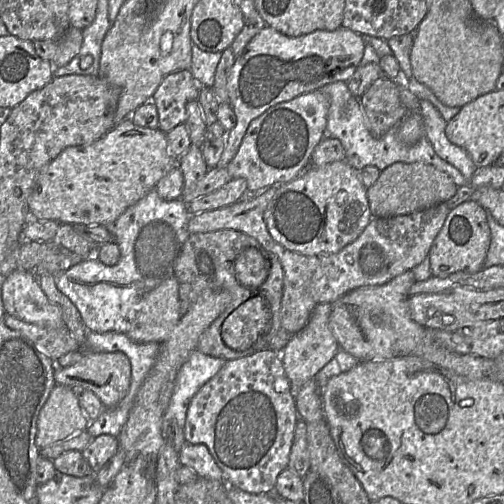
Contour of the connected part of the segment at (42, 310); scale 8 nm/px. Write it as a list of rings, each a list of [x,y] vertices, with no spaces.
[[[17,269],[4,281],[2,301],[7,314],[40,327],[67,328],[61,310],[50,303],[31,272]]]

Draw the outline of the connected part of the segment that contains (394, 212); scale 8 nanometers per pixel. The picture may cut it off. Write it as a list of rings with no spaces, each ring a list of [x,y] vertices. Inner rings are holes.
[[[394,163],[381,171],[377,181],[367,189],[372,218],[409,215],[448,202],[458,187],[444,172],[425,163]]]

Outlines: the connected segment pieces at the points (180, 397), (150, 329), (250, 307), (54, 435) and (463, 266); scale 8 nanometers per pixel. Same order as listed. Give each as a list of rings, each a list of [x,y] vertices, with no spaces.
[[[195,350],[179,369],[173,394],[163,415],[162,435],[165,441],[168,426],[176,423],[184,428],[187,410],[199,389],[223,367],[225,361]]]
[[[174,275],[144,295],[136,317],[125,335],[139,344],[162,344],[180,319],[179,283]]]
[[[254,293],[225,319],[221,326],[222,340],[235,351],[247,350],[267,329],[271,317],[264,298]]]
[[[56,385],[40,410],[37,420],[35,443],[43,449],[53,443],[65,440],[78,432],[87,430],[90,420],[79,406],[77,397],[71,387]]]
[[[475,200],[453,208],[435,238],[428,254],[432,276],[445,278],[455,273],[476,273],[484,268],[490,246],[490,229],[487,211]]]

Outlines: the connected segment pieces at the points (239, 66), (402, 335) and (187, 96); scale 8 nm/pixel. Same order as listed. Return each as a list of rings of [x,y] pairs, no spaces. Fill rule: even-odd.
[[[264,26],[248,43],[244,53],[235,59],[228,75],[227,90],[237,121],[225,136],[225,148],[217,166],[228,167],[251,121],[270,107],[329,83],[347,82],[360,66],[366,45],[362,35],[344,27],[291,37]]]
[[[407,271],[391,281],[382,284],[382,285],[375,285],[375,286],[367,286],[367,287],[361,287],[356,290],[351,291],[350,293],[340,297],[338,300],[332,303],[331,307],[331,314],[329,318],[329,328],[335,337],[339,348],[355,357],[359,361],[372,361],[372,360],[379,360],[379,359],[391,359],[391,358],[397,358],[397,357],[403,357],[403,356],[416,356],[415,352],[417,351],[417,347],[421,344],[421,340],[425,337],[425,330],[434,330],[434,329],[426,329],[419,324],[417,324],[410,315],[410,309],[409,309],[409,290],[411,287],[416,283],[414,273],[413,271]]]
[[[190,69],[167,75],[155,91],[152,100],[159,116],[159,129],[163,133],[187,121],[187,104],[199,97],[200,86]]]

